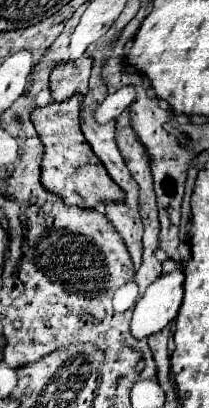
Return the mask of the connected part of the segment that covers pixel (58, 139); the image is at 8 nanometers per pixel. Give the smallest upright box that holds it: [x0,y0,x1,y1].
[31,96,123,208]

